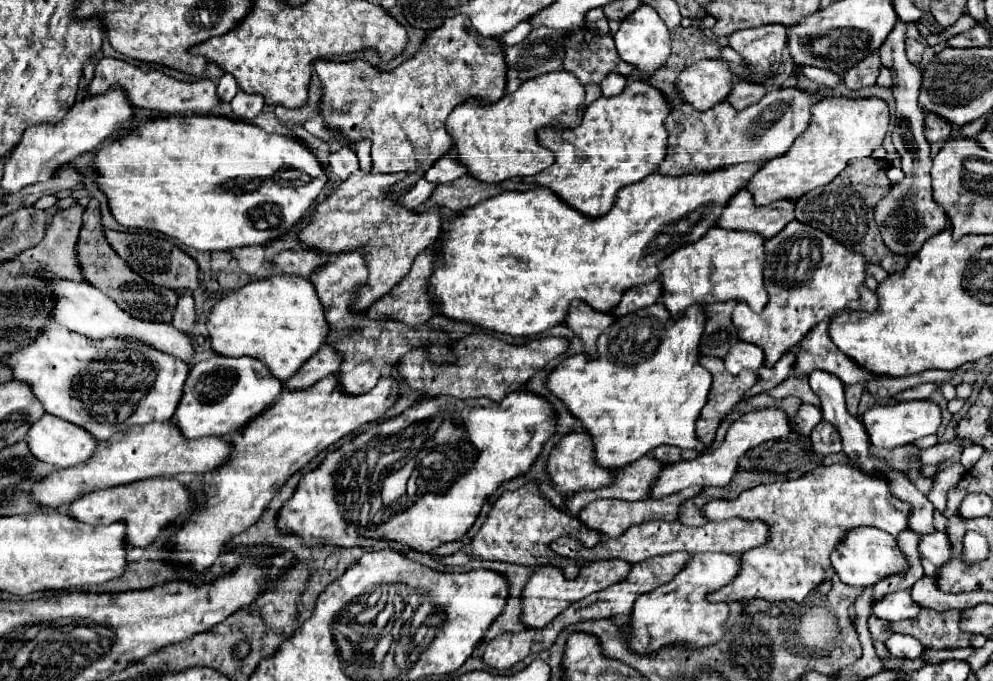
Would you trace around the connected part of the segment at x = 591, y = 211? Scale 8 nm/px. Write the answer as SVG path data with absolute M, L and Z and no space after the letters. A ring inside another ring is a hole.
M645 83L645 93L635 93L631 87L627 87L623 93L615 97L599 97L593 101L583 115L581 125L575 129L559 129L559 127L543 127L537 133L537 139L555 155L555 163L533 177L537 185L543 185L551 189L555 195L559 195L567 205L575 207L583 215L601 217L605 215L611 205L615 203L615 197L619 189L633 185L647 177L647 173L655 173L659 165L665 159L667 151L667 129L663 127L665 119L671 113L671 103L667 97L653 87L651 83Z

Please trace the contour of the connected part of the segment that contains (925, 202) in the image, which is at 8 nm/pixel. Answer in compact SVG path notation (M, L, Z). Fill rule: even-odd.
M897 21L897 29L885 39L885 45L879 49L881 63L893 71L893 95L897 101L897 125L893 127L893 145L901 153L901 167L905 179L895 183L889 197L877 203L875 217L881 225L881 235L885 245L901 255L915 255L923 241L929 235L935 235L945 229L947 215L945 209L933 199L931 189L931 157L929 143L925 141L925 111L919 109L919 89L921 89L921 71L905 57L905 23Z

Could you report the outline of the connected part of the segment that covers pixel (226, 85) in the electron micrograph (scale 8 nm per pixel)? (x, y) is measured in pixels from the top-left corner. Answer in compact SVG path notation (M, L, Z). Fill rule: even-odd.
M225 73L225 75L219 79L219 83L217 83L217 91L219 91L219 97L223 97L223 101L229 103L229 101L235 97L235 93L239 91L239 85L237 85L235 77L231 77L229 73Z

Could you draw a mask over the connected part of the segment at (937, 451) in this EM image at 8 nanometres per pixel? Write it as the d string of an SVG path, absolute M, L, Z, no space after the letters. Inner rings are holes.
M953 439L949 443L937 443L937 445L933 445L921 453L921 461L923 461L923 465L935 465L935 463L949 461L955 455L963 453L963 449L973 445L973 443L975 441L971 441L971 439Z

